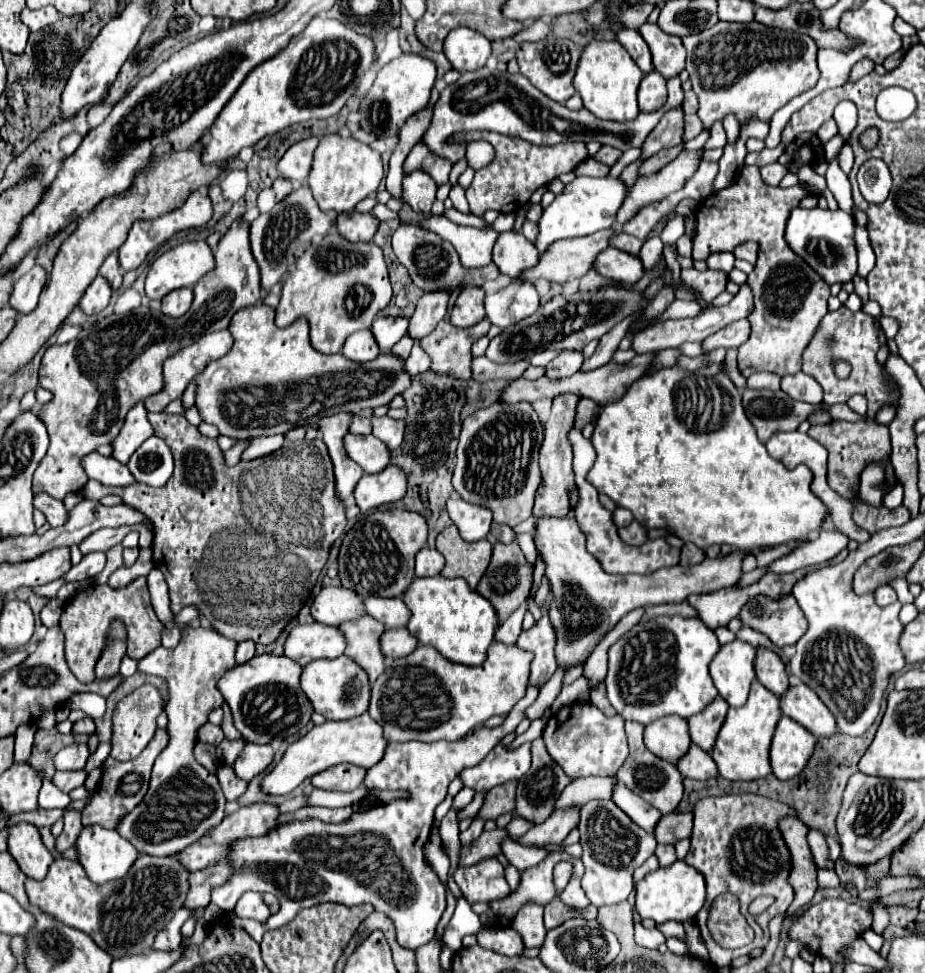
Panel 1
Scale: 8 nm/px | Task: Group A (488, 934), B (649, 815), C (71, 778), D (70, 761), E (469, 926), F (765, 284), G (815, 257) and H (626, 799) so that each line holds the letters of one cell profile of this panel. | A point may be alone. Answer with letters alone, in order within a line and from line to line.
A
B H
C
D
E
F
G

